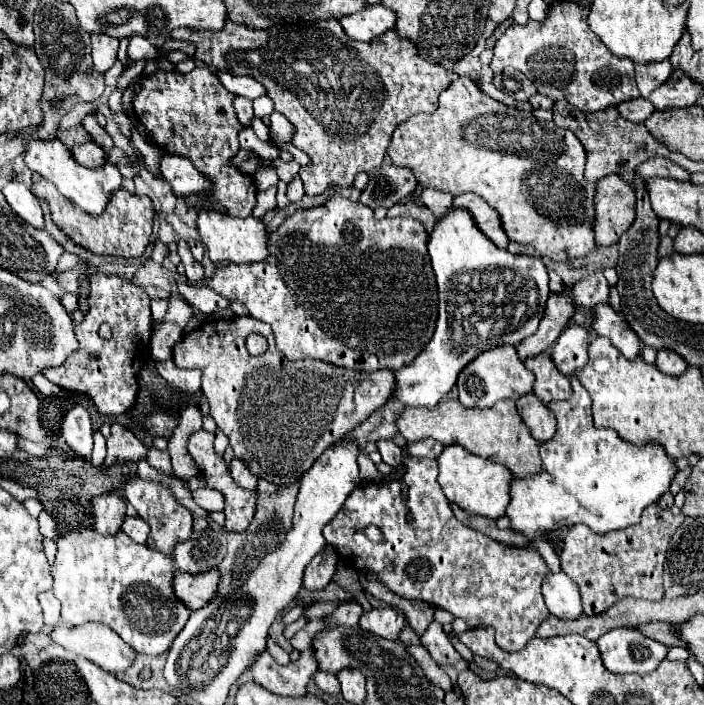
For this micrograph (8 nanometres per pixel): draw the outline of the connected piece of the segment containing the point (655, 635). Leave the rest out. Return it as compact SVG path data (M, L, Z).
M645 623L645 625L637 625L635 629L639 633L643 633L645 637L655 639L655 641L661 641L661 643L665 643L669 647L671 645L679 645L681 647L681 643L675 637L675 629L671 625L665 625L665 623Z

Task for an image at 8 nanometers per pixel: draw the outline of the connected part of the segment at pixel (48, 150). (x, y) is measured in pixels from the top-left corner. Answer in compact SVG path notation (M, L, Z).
M49 139L49 141L31 141L27 143L25 151L25 165L51 181L61 195L65 195L69 201L73 201L77 207L81 207L89 215L101 215L111 199L111 193L119 189L121 185L121 173L113 163L105 163L99 169L87 169L83 165L77 165L73 161L73 155L69 149L59 141L59 139Z

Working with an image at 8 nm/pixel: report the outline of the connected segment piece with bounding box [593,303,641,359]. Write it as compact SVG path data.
M607 303L605 305L597 305L593 315L595 315L593 331L597 335L609 337L613 341L613 345L617 345L617 349L627 359L635 359L641 353L641 341L639 341L637 333L633 333L633 329L625 321L625 317L615 313Z

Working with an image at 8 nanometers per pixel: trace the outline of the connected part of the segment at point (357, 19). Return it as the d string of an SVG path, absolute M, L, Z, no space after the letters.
M379 3L379 5L367 7L365 11L345 15L345 17L341 17L339 23L351 39L373 41L381 33L395 27L395 13Z

